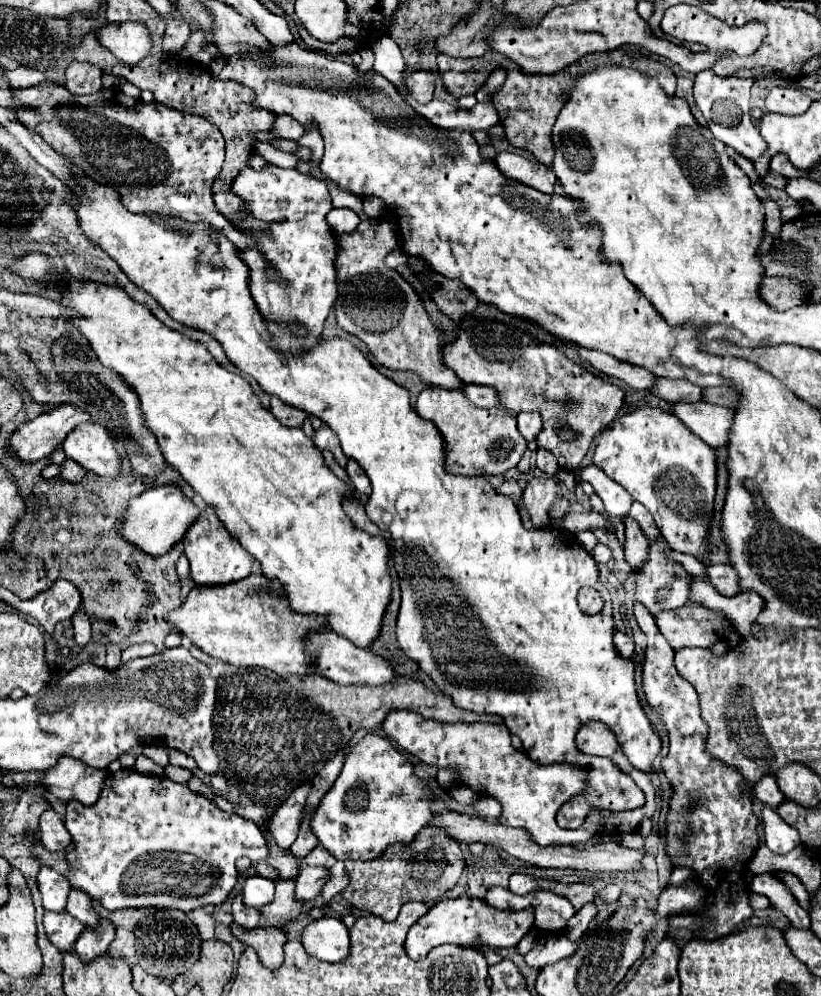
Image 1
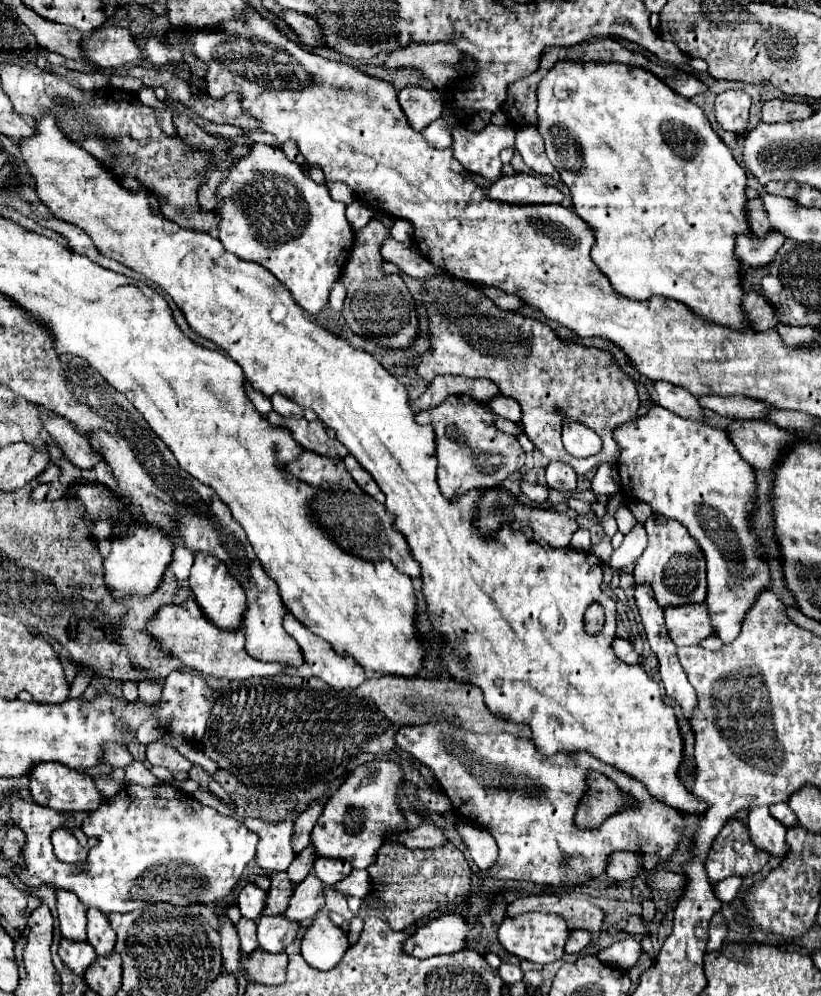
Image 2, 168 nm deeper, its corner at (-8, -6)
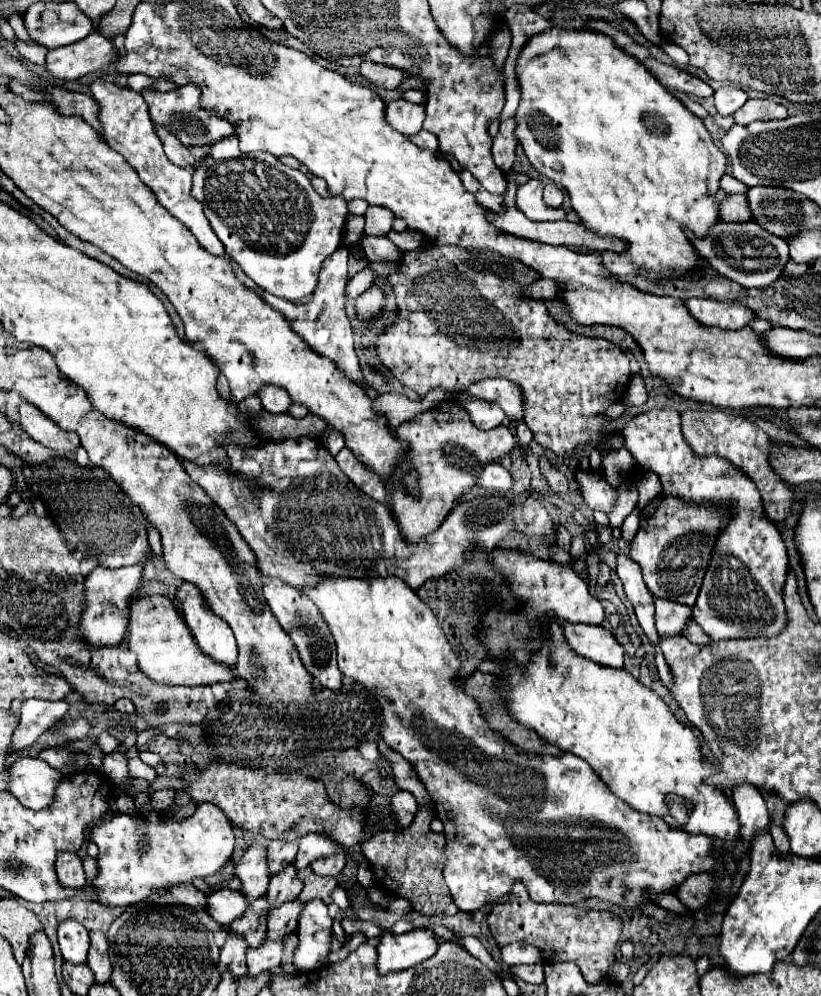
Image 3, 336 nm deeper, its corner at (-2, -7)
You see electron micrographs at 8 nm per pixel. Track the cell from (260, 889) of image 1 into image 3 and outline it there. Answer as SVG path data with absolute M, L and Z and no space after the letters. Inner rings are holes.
M218 890L206 896L206 904L204 904L204 912L216 920L220 926L230 926L236 918L242 916L242 912L246 910L246 900L240 892L236 890Z

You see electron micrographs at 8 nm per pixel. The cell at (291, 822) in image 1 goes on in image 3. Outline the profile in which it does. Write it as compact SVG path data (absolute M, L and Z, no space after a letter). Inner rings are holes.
M252 846L250 850L244 852L240 862L234 868L234 874L240 878L242 888L240 892L244 894L246 902L250 904L256 898L262 898L268 888L268 864L266 864L266 848L264 846Z

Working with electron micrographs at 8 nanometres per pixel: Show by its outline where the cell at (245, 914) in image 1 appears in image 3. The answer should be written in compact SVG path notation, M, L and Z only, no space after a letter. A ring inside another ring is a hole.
M228 934L226 944L222 948L220 954L220 972L230 972L234 980L238 980L240 976L246 976L246 940L242 940L242 936L238 934Z

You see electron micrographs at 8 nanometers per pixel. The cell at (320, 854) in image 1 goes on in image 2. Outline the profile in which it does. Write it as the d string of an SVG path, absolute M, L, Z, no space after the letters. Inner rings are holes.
M318 857L314 861L314 873L326 885L332 885L332 883L344 879L350 873L350 863L346 863L342 859L322 859L322 857Z

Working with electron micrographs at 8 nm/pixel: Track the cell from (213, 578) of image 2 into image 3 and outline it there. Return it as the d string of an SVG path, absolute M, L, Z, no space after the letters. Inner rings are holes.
M182 584L176 592L176 600L182 608L182 618L188 624L198 648L214 662L228 668L236 666L238 646L232 630L220 616L216 616L208 604L200 598L200 592L192 584Z

